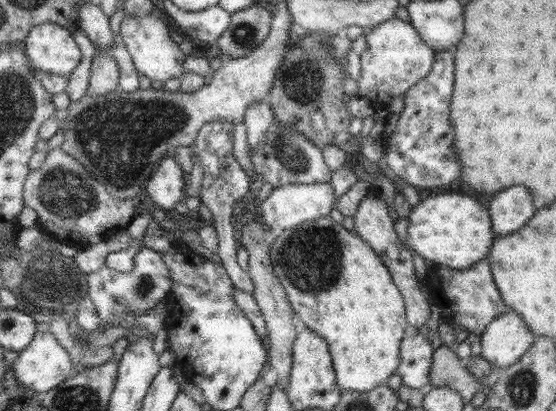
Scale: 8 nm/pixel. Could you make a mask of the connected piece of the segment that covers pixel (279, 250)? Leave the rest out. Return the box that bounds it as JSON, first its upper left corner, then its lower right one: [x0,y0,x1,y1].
[269,215,411,392]

